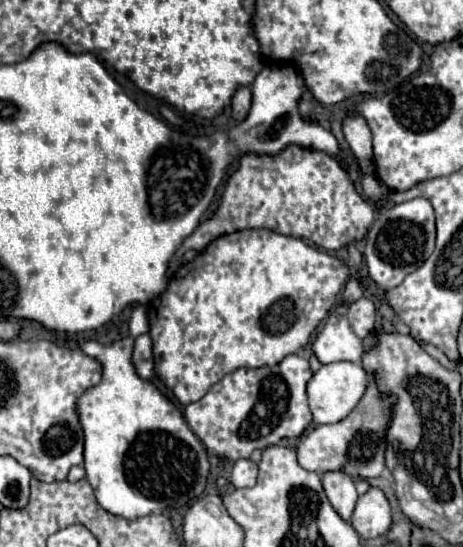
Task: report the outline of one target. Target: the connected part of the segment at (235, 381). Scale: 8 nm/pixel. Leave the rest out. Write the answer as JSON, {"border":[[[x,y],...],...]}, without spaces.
{"border":[[[286,356],[276,366],[262,368],[238,368],[216,382],[198,402],[184,408],[184,418],[192,432],[204,442],[204,446],[216,456],[236,462],[238,458],[250,458],[252,450],[278,444],[282,438],[298,438],[312,424],[312,412],[308,408],[306,384],[312,378],[312,370],[306,358]]]}

